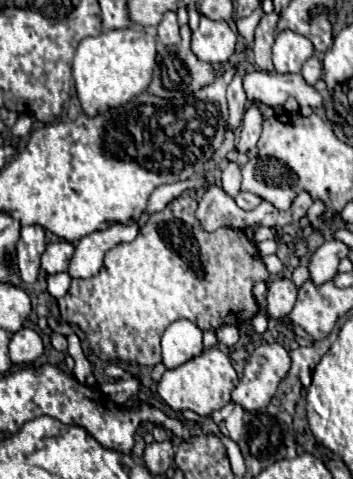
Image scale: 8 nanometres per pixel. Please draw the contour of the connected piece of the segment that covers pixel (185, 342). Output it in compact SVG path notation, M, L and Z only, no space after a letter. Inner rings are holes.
M178 320L178 322L180 324L170 324L162 336L162 364L170 370L178 368L180 364L188 362L190 358L202 354L202 350L204 350L202 348L202 330L196 324L192 324L190 320Z

